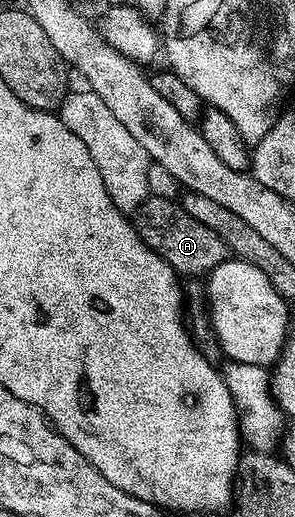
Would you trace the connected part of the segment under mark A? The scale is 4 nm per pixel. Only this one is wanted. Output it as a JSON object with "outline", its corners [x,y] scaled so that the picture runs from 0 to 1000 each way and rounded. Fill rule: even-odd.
{"outline":[[[492,385],[451,410],[447,429],[468,447],[468,456],[502,472],[525,489],[569,513],[600,524],[607,534],[698,536],[732,520],[763,501],[783,499],[786,487],[766,470],[705,435],[678,435],[664,420],[651,420],[617,400],[614,391],[576,385]]]}

